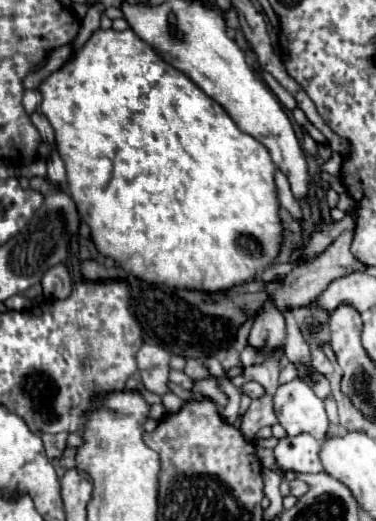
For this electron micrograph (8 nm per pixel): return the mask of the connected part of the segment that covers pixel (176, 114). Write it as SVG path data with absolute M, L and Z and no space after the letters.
M97 29L89 37L89 41L79 51L73 53L71 59L67 59L55 73L51 73L37 87L37 91L43 97L41 113L49 119L55 131L57 151L67 167L69 193L75 199L81 219L91 229L93 245L97 247L101 255L115 259L127 273L155 285L215 293L215 291L225 291L229 287L241 285L257 277L257 273L269 267L271 261L277 257L279 239L281 239L281 223L277 217L279 201L277 201L275 179L273 179L275 165L271 161L267 147L259 143L255 137L251 137L249 133L241 131L217 101L205 95L185 73L165 63L151 45L147 45L143 39L135 35L133 29L125 29L125 31Z

